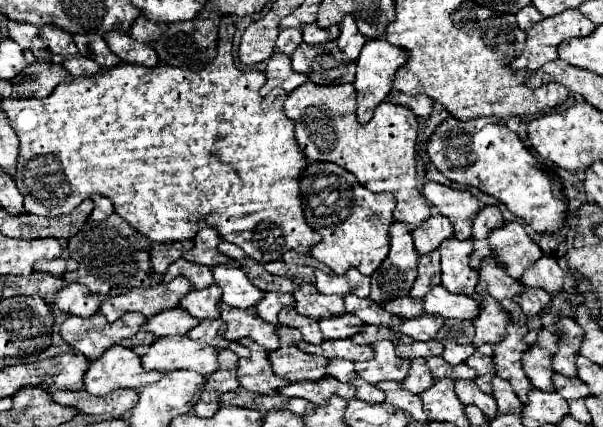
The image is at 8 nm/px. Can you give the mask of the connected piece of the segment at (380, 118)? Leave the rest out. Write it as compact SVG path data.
M304 82L288 96L284 112L296 122L296 140L302 152L312 162L334 162L346 168L364 188L372 192L418 190L422 194L416 179L416 114L406 106L382 102L376 108L372 120L360 126L356 118L350 116L352 110L344 106L348 104L346 100L348 98L342 86L316 86L312 82Z

